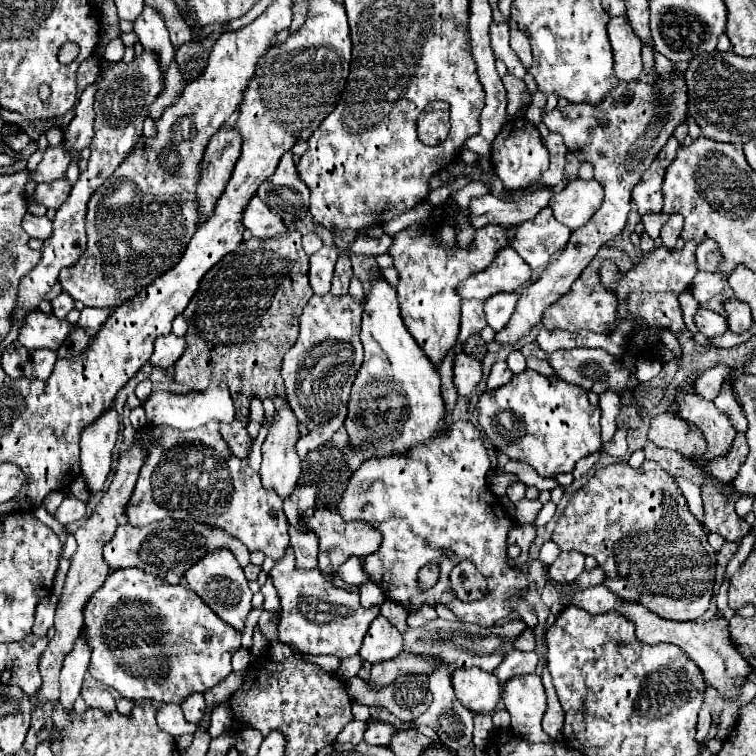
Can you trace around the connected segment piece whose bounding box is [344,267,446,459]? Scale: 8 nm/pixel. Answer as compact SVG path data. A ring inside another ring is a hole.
M376 267L374 277L370 279L370 293L364 299L362 311L362 333L360 341L364 345L364 363L354 379L350 401L348 401L348 417L346 429L352 445L360 445L364 457L386 457L386 455L404 455L414 445L426 443L432 435L446 429L444 423L444 405L440 395L440 375L436 367L428 361L424 351L416 345L408 329L400 319L400 309L396 301L396 289L390 285L382 271Z

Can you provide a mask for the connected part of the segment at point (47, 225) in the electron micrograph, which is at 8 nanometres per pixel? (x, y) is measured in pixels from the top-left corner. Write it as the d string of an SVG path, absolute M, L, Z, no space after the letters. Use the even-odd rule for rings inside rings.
M26 213L26 217L22 219L22 229L30 235L30 237L36 237L36 239L46 239L50 235L50 229L52 229L52 221L46 219L46 217L36 217L32 213Z

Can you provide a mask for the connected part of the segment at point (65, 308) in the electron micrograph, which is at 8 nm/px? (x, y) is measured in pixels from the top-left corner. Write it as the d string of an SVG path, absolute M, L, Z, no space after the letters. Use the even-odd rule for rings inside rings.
M62 291L62 293L52 301L52 309L54 309L54 315L56 315L58 319L64 319L64 317L74 309L74 299L72 299L66 291Z

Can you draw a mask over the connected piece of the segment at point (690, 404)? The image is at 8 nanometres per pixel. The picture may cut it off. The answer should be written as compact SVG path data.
M690 385L682 387L682 393L678 393L678 411L676 415L680 415L682 419L694 423L706 437L708 441L708 449L702 457L696 459L714 459L718 455L726 455L730 449L730 443L736 435L736 429L730 425L728 417L722 415L712 401L706 401L702 397L696 397L690 393Z

